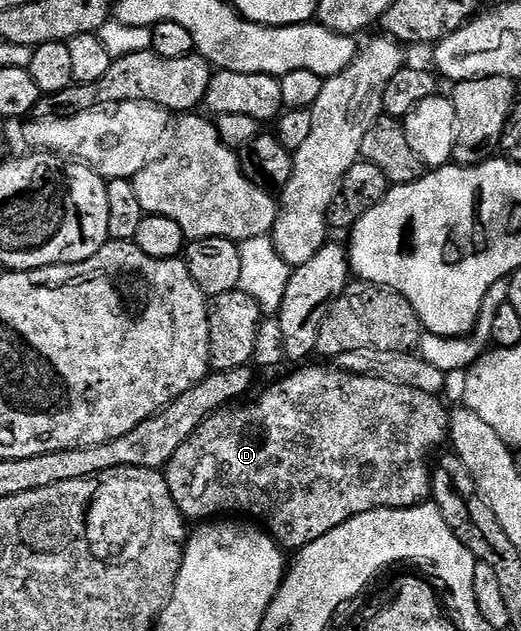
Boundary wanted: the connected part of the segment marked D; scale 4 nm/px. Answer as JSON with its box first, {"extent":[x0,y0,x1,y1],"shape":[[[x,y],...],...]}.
{"extent":[166,366,449,552],"shape":[[[307,366],[293,369],[296,370],[293,374],[288,374],[281,382],[274,383],[261,398],[254,399],[248,407],[240,404],[235,408],[225,408],[219,410],[217,414],[211,414],[192,433],[190,440],[186,440],[186,444],[182,444],[182,448],[178,448],[178,452],[174,452],[174,456],[168,461],[166,467],[166,477],[170,488],[170,496],[174,496],[174,504],[180,509],[185,519],[212,520],[217,516],[244,516],[240,514],[249,514],[252,517],[249,519],[259,523],[267,533],[272,535],[272,539],[281,548],[288,552],[295,552],[306,544],[326,536],[326,532],[346,524],[346,520],[350,520],[359,514],[365,514],[371,510],[410,508],[429,501],[432,493],[430,459],[441,449],[439,446],[443,442],[445,445],[449,441],[449,407],[444,407],[439,402],[441,399],[437,395],[420,392],[418,388],[403,386],[385,378],[350,374],[348,371],[339,368],[327,370],[324,366]]]}

